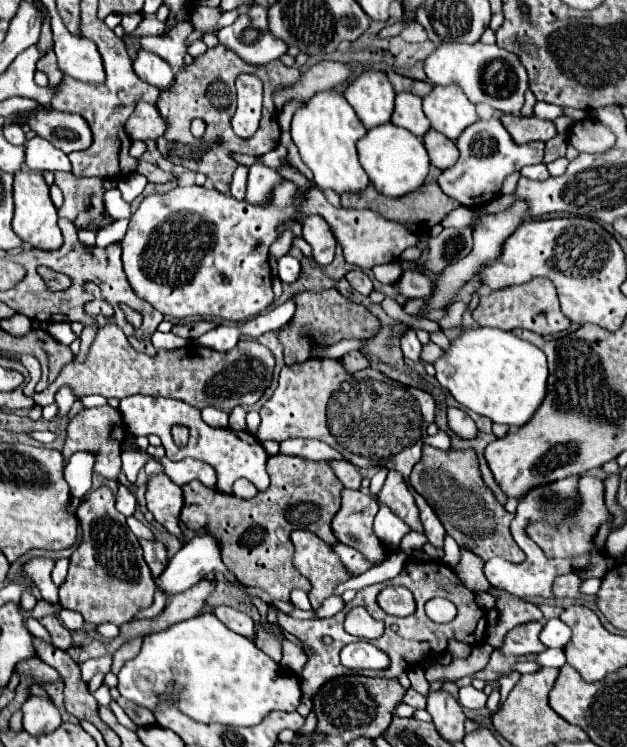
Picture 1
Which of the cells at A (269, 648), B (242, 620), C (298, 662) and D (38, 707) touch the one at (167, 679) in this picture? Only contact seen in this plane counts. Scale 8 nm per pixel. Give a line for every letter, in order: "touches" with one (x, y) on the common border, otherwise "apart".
A: touches (264, 652)
B: touches (229, 627)
C: touches (284, 671)
D: apart

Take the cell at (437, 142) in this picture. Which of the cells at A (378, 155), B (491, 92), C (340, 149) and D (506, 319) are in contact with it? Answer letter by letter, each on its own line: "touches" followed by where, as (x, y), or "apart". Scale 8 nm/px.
A: touches (426, 151)
B: apart
C: apart
D: apart

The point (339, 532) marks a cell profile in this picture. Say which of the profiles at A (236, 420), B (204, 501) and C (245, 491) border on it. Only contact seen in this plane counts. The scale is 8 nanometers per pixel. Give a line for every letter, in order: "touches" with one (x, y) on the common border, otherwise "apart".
A: apart
B: touches (335, 515)
C: apart

